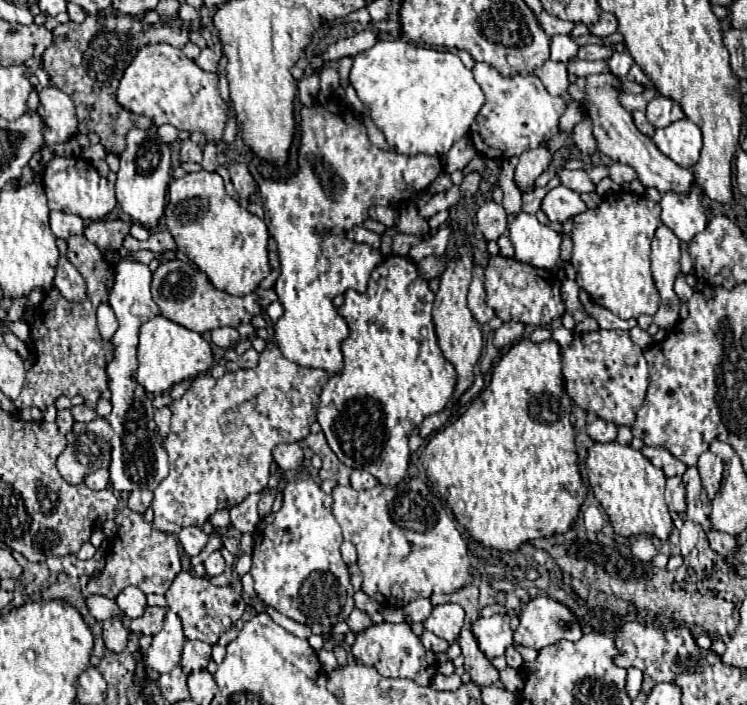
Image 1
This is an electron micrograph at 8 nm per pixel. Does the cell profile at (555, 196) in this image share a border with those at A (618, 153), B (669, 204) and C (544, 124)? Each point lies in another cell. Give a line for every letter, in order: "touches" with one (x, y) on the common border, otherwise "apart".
A: apart
B: apart
C: apart

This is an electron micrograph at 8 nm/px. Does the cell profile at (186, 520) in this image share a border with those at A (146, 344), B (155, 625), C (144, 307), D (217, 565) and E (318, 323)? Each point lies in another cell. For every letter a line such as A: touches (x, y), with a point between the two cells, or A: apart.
A: touches (200, 374)
B: apart
C: touches (168, 464)
D: apart
E: touches (299, 364)

